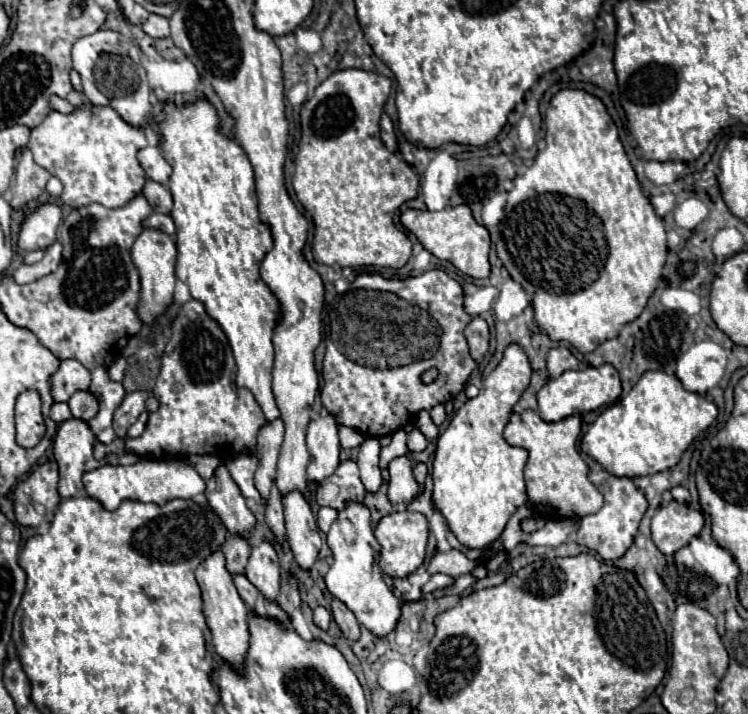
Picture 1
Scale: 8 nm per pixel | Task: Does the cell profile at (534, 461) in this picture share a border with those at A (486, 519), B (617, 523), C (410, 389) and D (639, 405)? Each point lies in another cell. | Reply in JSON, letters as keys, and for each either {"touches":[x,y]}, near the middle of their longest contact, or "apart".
{"A":{"touches":[526,460]},"B":{"touches":[597,490]},"C":"apart","D":{"touches":[577,442]}}

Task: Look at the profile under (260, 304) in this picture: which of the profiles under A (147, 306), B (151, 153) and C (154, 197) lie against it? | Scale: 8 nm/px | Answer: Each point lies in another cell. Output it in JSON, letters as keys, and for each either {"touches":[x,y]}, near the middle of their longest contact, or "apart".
{"A":{"touches":[176,260]},"B":{"touches":[167,162]},"C":{"touches":[171,198]}}

